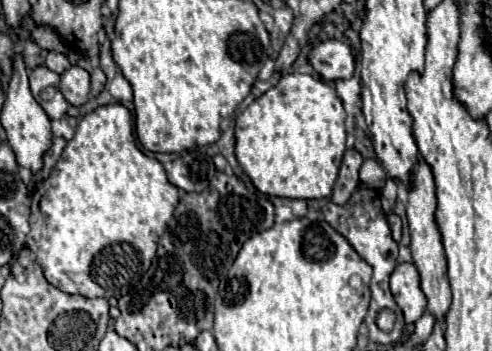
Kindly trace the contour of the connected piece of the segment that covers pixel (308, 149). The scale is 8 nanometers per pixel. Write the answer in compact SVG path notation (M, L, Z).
M304 73L282 75L280 81L264 95L252 101L236 117L236 159L254 187L270 197L284 199L326 199L338 177L340 161L346 149L346 113L336 89L318 77Z

